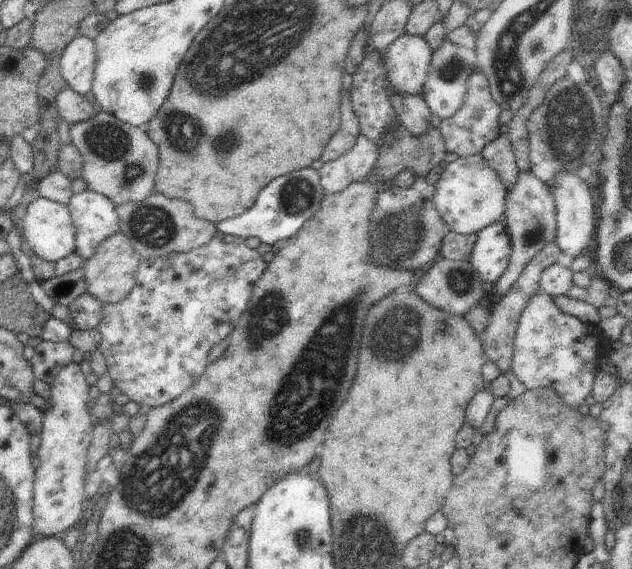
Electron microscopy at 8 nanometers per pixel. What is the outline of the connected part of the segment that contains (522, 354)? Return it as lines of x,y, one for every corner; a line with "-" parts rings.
539,290
529,299
517,323
510,370
527,390
553,389
567,407
577,411
591,393
600,367
597,345
599,337
589,331
589,325
561,311
551,296

